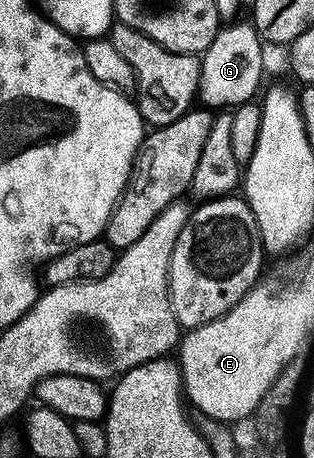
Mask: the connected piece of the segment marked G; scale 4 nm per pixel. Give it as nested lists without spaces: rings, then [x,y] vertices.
[[[235,20],[219,28],[216,39],[201,54],[202,70],[198,84],[197,100],[211,111],[224,111],[255,100],[254,92],[263,88],[264,74],[261,67],[261,45],[263,40],[258,36],[249,20]]]

